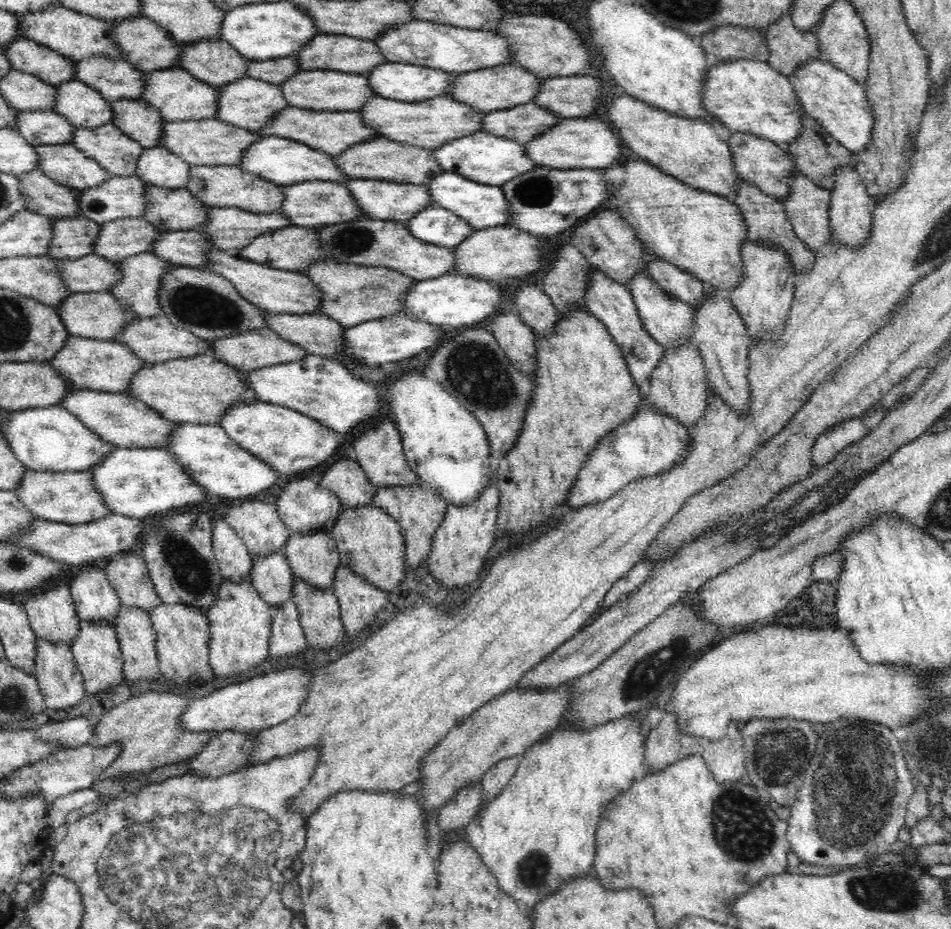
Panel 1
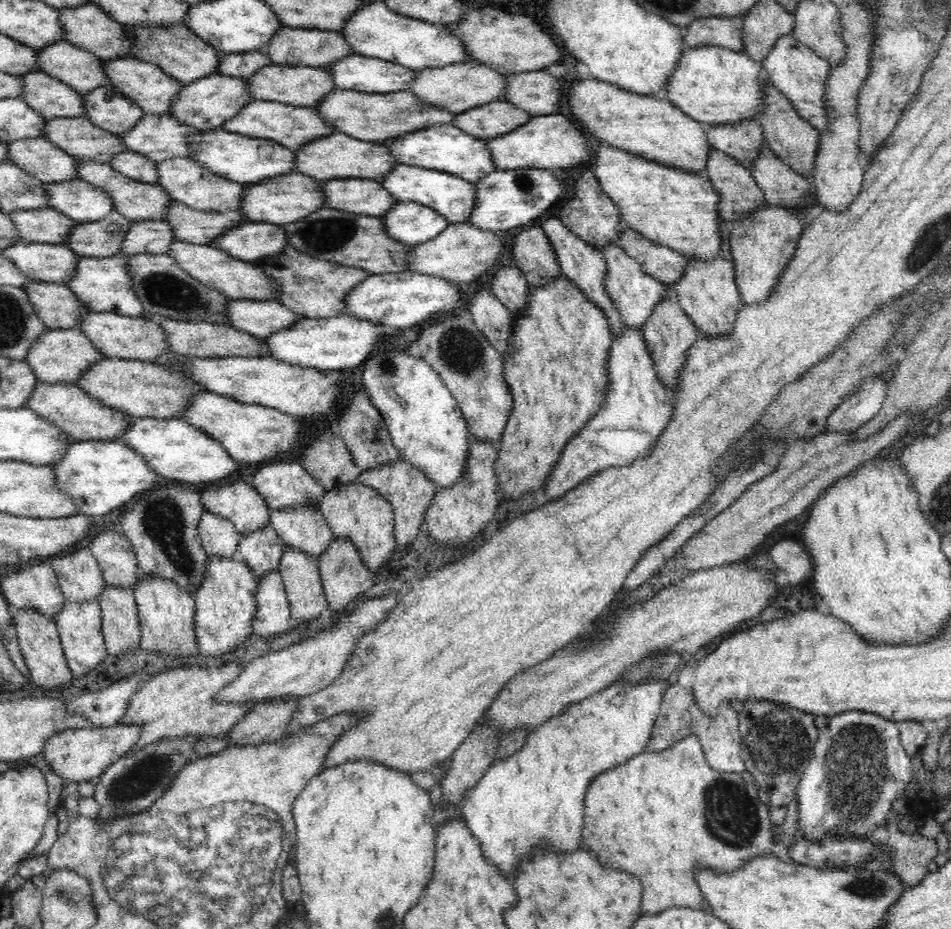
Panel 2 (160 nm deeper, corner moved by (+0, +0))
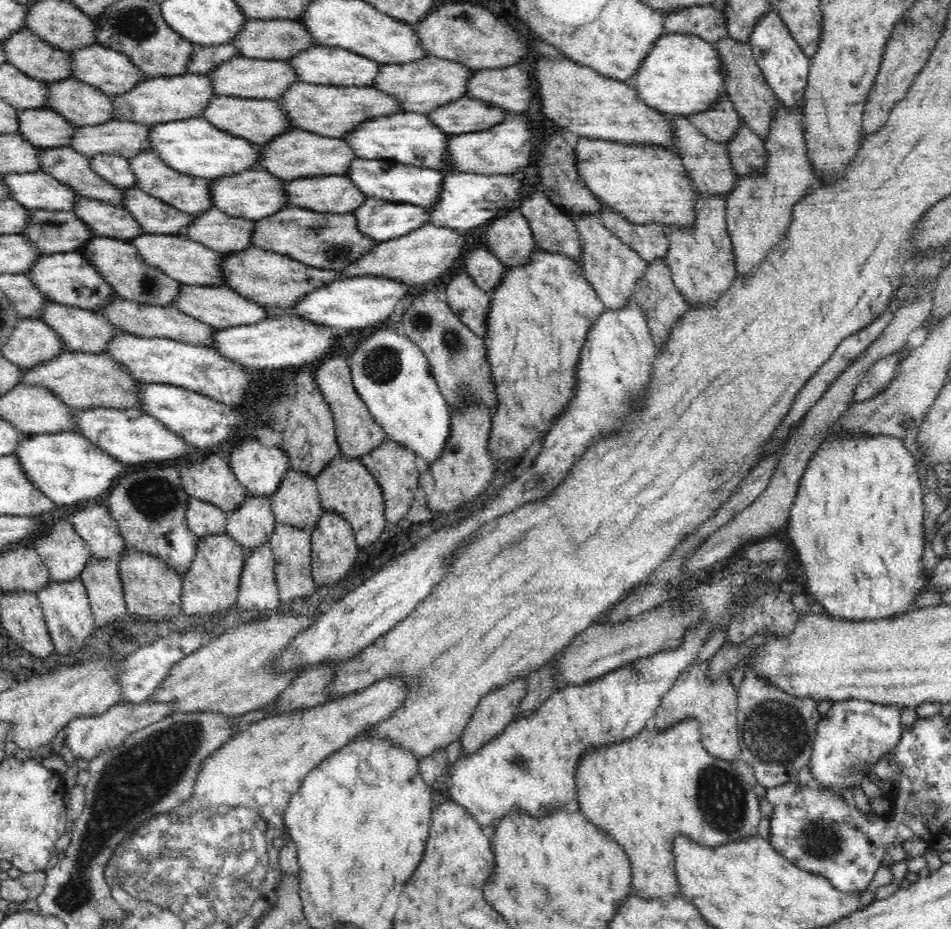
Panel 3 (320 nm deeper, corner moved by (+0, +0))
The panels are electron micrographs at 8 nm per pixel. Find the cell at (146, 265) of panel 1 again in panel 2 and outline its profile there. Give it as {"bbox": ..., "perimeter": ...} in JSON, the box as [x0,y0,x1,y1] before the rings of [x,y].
{"bbox":[65,253,146,317],"perimeter":[[[123,253],[111,257],[89,257],[81,255],[73,275],[65,282],[81,304],[92,312],[113,312],[122,316],[140,317],[146,314],[132,288],[132,277],[123,258]]]}

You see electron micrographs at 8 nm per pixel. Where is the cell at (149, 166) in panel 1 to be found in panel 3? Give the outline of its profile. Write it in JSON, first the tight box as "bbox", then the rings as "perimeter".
{"bbox":[91,154,135,188],"perimeter":[[[100,154],[92,157],[91,169],[110,184],[115,184],[118,188],[135,186],[135,176],[130,168],[128,159],[124,157]]]}

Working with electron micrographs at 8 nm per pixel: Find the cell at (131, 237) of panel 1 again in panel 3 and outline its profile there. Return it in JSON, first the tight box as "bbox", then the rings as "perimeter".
{"bbox":[21,209,94,254],"perimeter":[[[29,209],[26,228],[21,232],[41,254],[83,250],[94,234],[72,211]]]}

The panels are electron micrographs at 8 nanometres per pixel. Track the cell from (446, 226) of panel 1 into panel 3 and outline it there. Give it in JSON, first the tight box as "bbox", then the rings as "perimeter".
{"bbox":[352,197,429,242],"perimeter":[[[366,197],[352,213],[359,231],[378,242],[398,239],[429,223],[424,207],[376,197]]]}

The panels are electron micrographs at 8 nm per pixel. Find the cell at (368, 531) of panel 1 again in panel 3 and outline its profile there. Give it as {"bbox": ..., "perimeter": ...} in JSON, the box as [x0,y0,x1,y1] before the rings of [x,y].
{"bbox":[315,455,388,548],"perimeter":[[[338,455],[315,476],[315,481],[322,509],[334,511],[350,523],[359,548],[370,546],[379,539],[384,527],[388,526],[384,494],[361,459],[348,459],[344,455]]]}

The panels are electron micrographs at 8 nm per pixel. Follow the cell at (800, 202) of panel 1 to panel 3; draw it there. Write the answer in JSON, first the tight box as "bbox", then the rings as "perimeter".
{"bbox":[725,123,767,176],"perimeter":[[[746,123],[739,126],[736,134],[725,145],[732,169],[738,176],[764,174],[767,159],[764,141]]]}

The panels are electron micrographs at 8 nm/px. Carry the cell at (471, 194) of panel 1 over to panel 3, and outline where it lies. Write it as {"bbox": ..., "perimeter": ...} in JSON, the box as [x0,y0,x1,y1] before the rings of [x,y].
{"bbox":[345,159,444,208],"perimeter":[[[352,159],[345,176],[356,185],[366,197],[410,203],[430,208],[439,201],[444,173],[430,168],[418,168],[409,164],[392,162],[386,159]]]}

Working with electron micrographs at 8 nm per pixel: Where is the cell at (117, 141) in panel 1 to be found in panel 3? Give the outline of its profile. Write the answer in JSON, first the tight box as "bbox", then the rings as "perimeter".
{"bbox":[17,108,76,148],"perimeter":[[[27,108],[21,109],[18,117],[17,132],[23,136],[30,144],[35,145],[36,148],[56,148],[69,147],[71,138],[73,137],[76,124],[68,122],[63,116],[54,112],[50,108]]]}

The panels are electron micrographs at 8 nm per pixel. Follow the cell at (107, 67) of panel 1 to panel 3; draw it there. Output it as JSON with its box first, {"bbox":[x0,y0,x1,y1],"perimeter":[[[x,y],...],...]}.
{"bbox":[1,30,71,83],"perimeter":[[[20,30],[1,41],[4,58],[26,76],[46,83],[71,76],[68,52],[48,44],[30,30]]]}

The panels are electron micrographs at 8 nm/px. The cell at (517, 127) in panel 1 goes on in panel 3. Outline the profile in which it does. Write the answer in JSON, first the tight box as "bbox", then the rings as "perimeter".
{"bbox":[425,97,506,135],"perimeter":[[[462,97],[425,115],[448,135],[483,131],[502,122],[506,110],[483,100]]]}

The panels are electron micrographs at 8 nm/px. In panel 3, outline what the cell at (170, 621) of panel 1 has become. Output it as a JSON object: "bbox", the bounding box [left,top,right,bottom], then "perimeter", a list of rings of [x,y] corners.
{"bbox":[119,551,183,621],"perimeter":[[[124,551],[119,558],[119,575],[122,581],[127,612],[141,620],[165,621],[168,617],[178,616],[183,610],[182,583],[183,577],[168,563],[156,555],[144,551]]]}

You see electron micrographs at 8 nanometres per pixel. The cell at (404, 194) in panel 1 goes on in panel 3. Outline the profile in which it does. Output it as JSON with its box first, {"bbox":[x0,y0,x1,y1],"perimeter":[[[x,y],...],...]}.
{"bbox":[285,175,366,214],"perimeter":[[[324,175],[287,181],[285,198],[291,206],[344,214],[354,212],[366,196],[345,175]]]}

